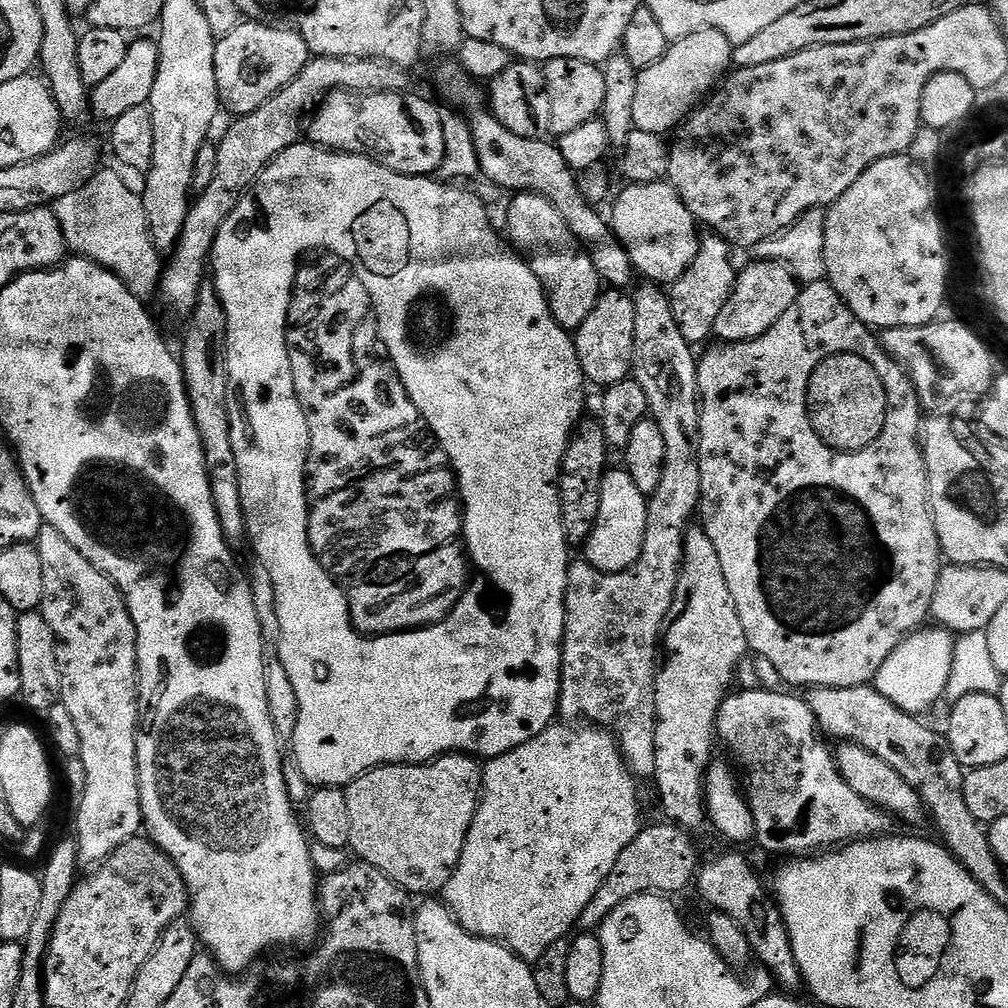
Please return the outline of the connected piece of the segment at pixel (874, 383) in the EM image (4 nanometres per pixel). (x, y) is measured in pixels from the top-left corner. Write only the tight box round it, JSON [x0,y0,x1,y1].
[808,352,886,452]

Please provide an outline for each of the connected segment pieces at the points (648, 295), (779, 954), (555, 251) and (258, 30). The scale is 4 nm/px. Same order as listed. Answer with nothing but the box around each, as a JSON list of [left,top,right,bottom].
[[559,282,700,778],[695,851,805,994],[508,192,602,330],[216,22,310,117]]

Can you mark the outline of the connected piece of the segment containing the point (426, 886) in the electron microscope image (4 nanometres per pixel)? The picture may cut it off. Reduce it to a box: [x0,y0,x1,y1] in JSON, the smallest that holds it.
[346,752,484,898]

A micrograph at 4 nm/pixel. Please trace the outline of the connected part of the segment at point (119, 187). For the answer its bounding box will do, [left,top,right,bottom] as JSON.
[54,170,162,301]

